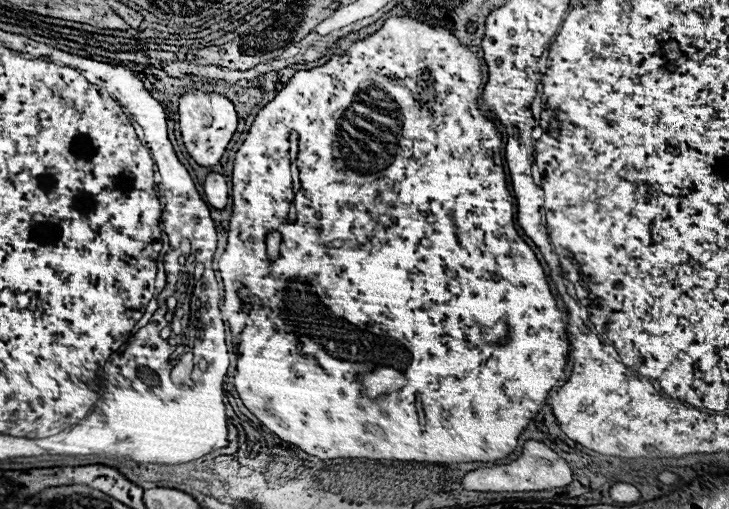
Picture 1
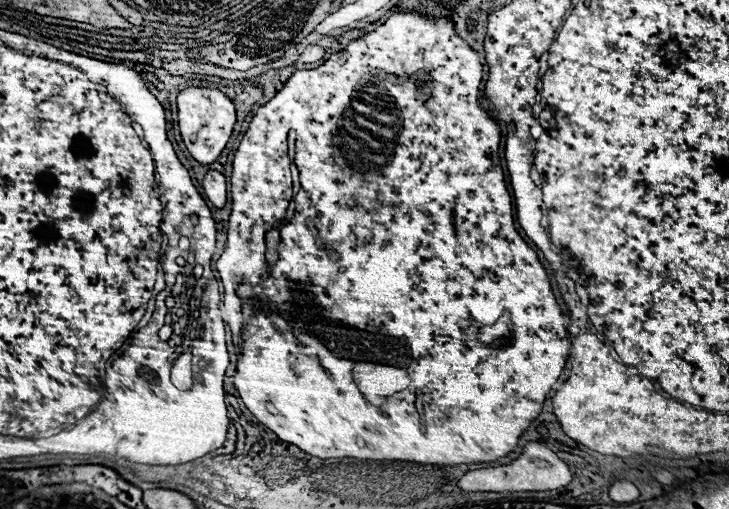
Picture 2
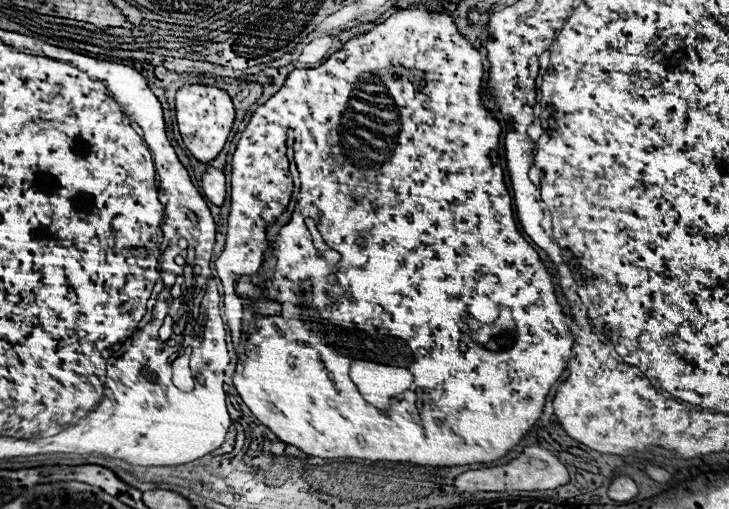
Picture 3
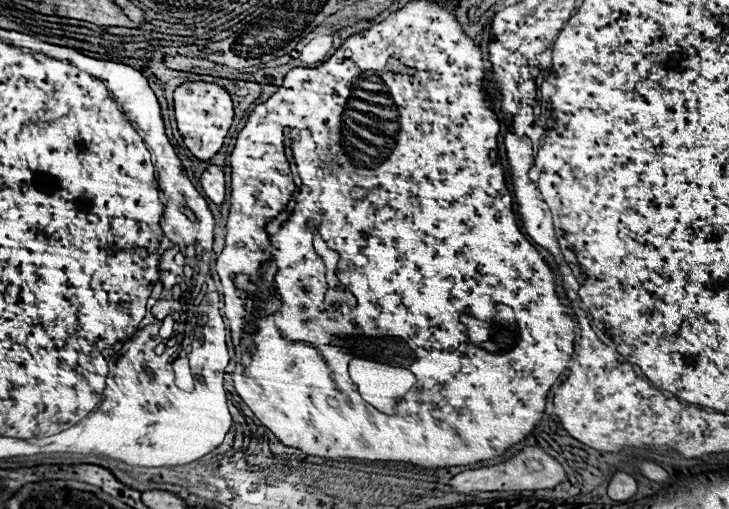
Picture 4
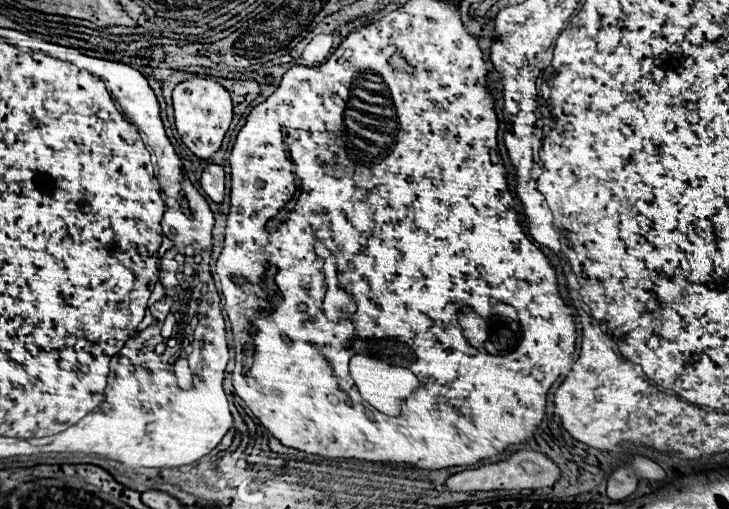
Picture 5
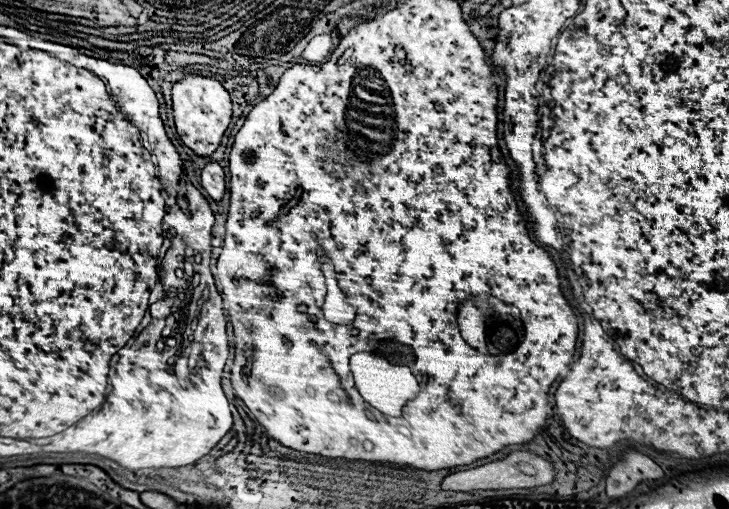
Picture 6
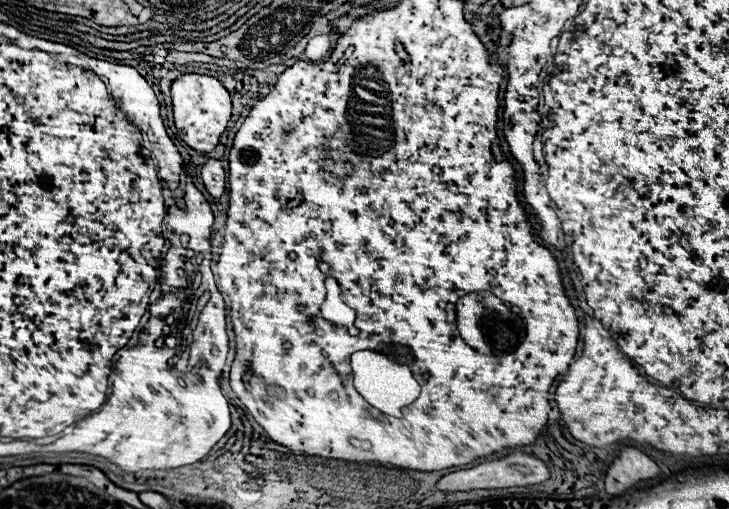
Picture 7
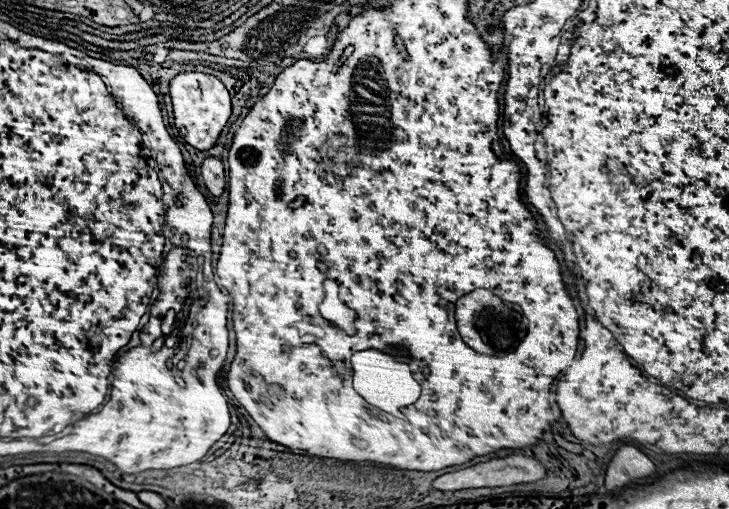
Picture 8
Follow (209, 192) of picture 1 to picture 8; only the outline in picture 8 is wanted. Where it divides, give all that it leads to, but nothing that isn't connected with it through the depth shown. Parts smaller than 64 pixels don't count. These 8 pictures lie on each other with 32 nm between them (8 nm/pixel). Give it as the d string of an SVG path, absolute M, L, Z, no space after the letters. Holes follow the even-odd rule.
M210 156L202 162L202 180L214 196L220 196L224 192L224 168L218 158Z

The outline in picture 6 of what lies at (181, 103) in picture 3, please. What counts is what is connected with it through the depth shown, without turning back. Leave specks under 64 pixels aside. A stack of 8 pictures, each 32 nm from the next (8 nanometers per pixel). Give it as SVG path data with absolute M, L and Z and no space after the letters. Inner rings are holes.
M188 74L172 86L172 102L176 130L182 142L198 156L210 156L220 146L220 140L232 118L232 102L226 88L214 78Z

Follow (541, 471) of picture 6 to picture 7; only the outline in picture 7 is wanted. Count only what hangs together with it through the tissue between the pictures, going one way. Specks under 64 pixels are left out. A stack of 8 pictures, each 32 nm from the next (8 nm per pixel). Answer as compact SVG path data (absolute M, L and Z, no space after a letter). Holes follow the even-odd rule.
M514 452L502 460L492 460L492 462L484 462L484 464L478 464L474 468L468 468L468 470L458 470L458 472L446 474L436 482L436 488L444 490L444 492L478 490L478 488L510 488L510 486L540 484L548 478L550 478L550 470L542 460L538 460L536 456L528 456L524 452Z

